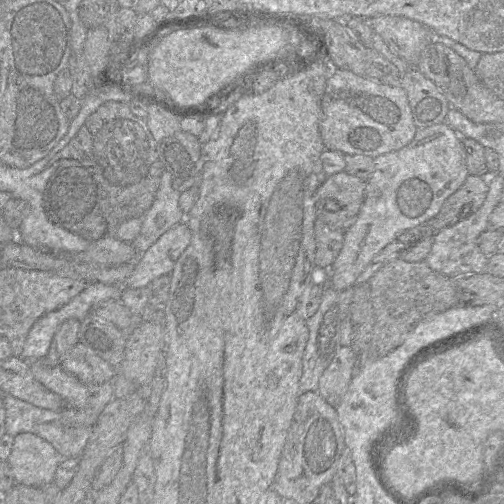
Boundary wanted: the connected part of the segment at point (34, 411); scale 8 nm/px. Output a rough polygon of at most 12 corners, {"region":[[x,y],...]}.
{"region":[[4,394],[5,430],[35,433],[60,459],[80,458],[84,411],[44,409]]}

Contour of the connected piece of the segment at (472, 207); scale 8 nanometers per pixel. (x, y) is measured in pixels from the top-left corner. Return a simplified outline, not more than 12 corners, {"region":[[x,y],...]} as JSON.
{"region":[[469,174],[424,224],[439,231],[483,204],[488,178]]}

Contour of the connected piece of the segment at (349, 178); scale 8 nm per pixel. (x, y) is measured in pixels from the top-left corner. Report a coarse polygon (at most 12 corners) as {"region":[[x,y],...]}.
{"region":[[345,171],[314,194],[316,218],[346,230],[367,181]]}

